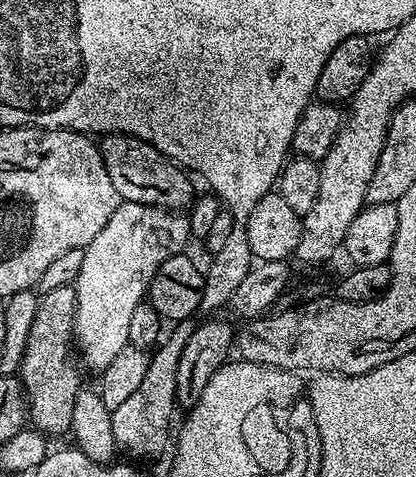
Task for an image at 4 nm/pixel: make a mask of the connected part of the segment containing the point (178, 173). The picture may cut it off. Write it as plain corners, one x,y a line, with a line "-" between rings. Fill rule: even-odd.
106,134
100,139
99,145
103,164
107,168
107,176
111,176
111,184
115,184
115,192
124,201
157,206
161,210
172,210
174,212
181,212
192,206
195,197
192,182
194,179
176,162
172,162
165,151
157,150
151,143
139,140
130,134

